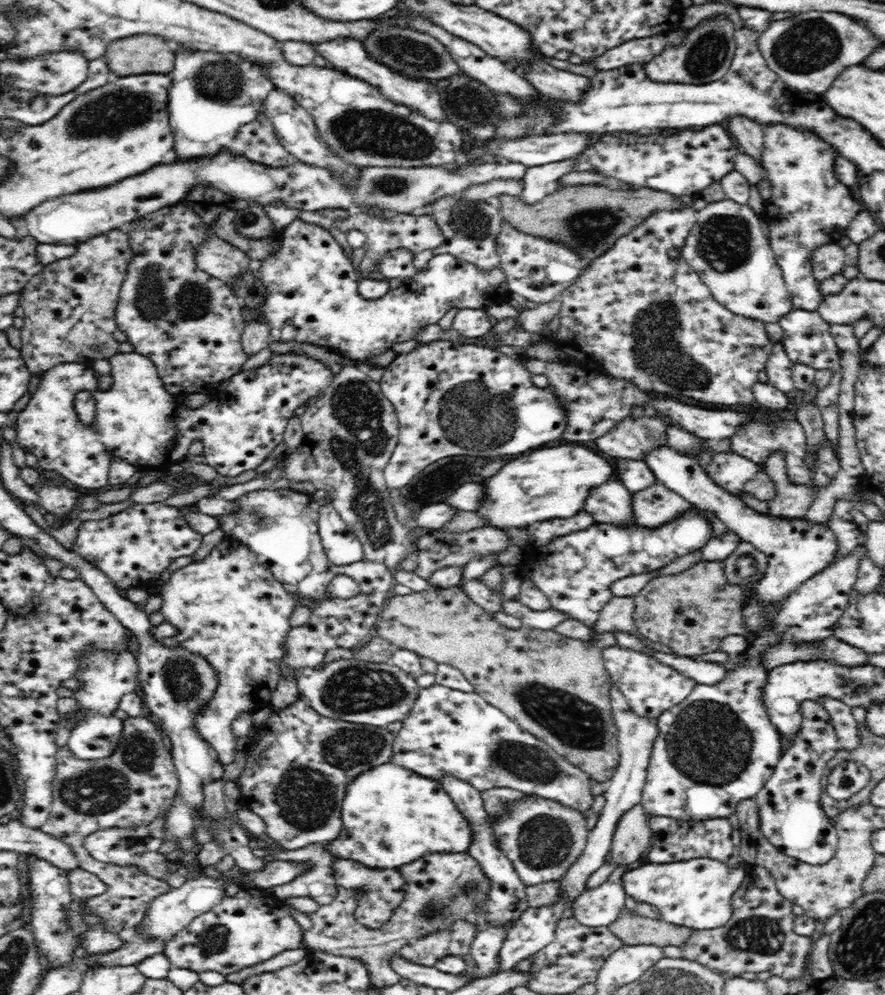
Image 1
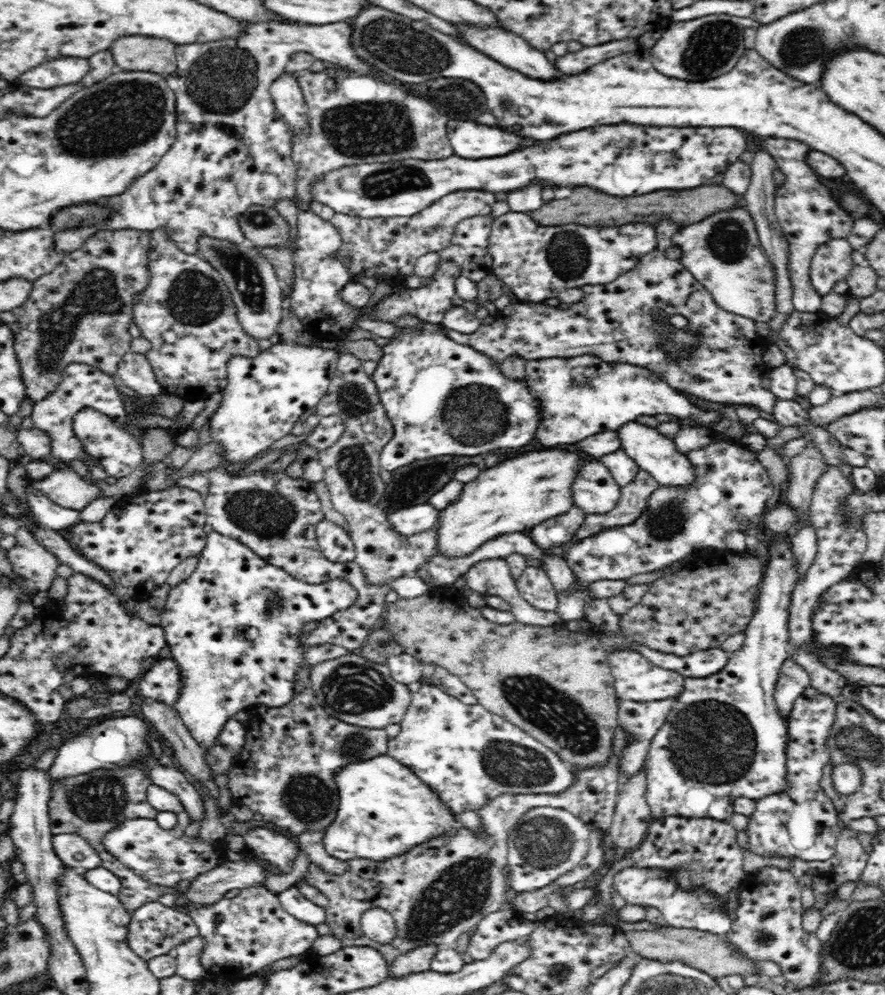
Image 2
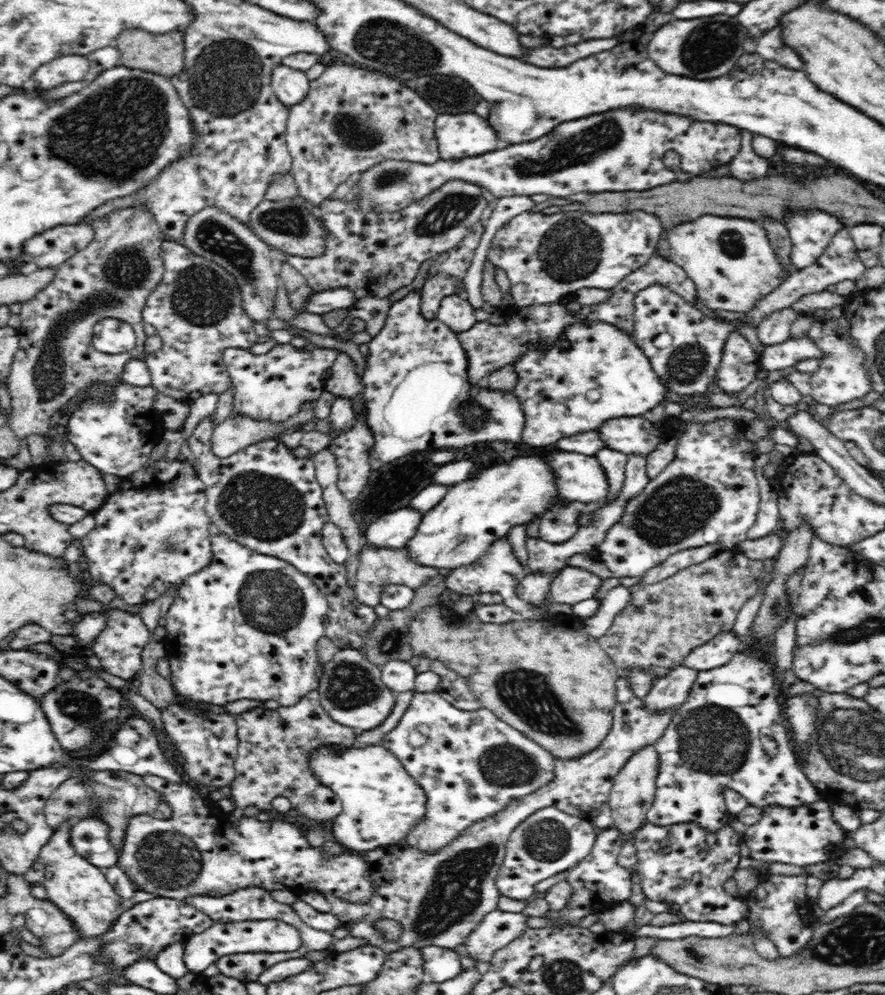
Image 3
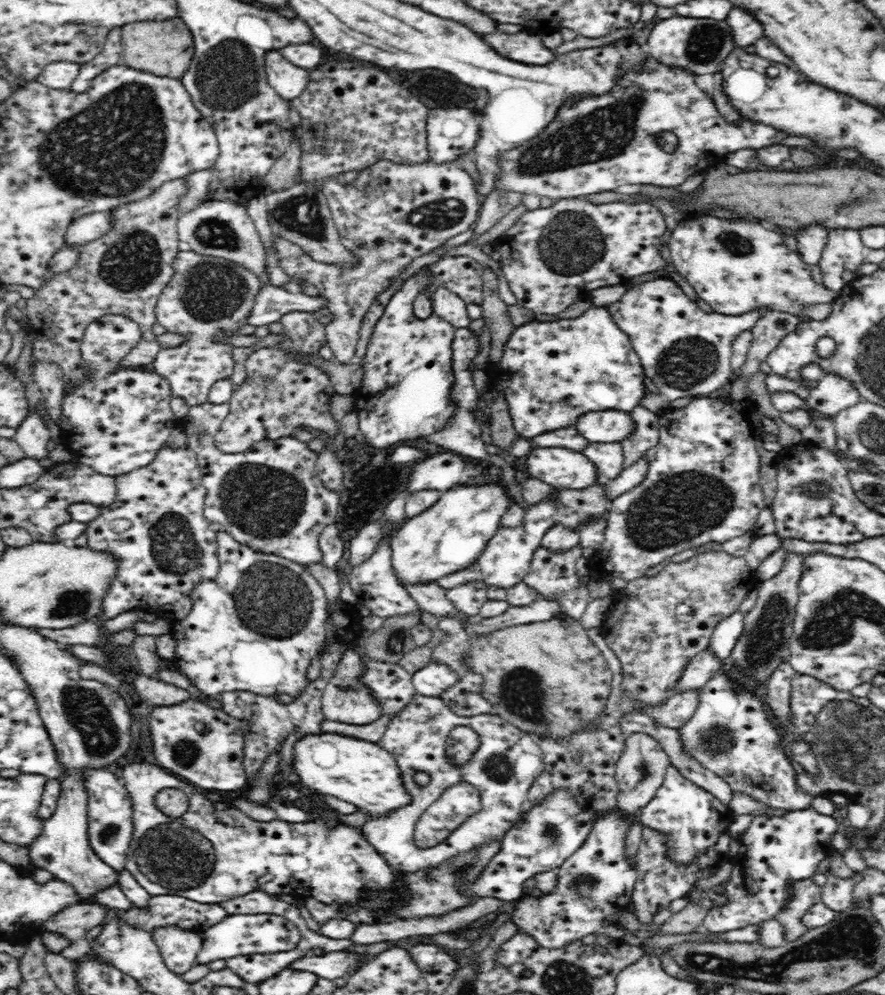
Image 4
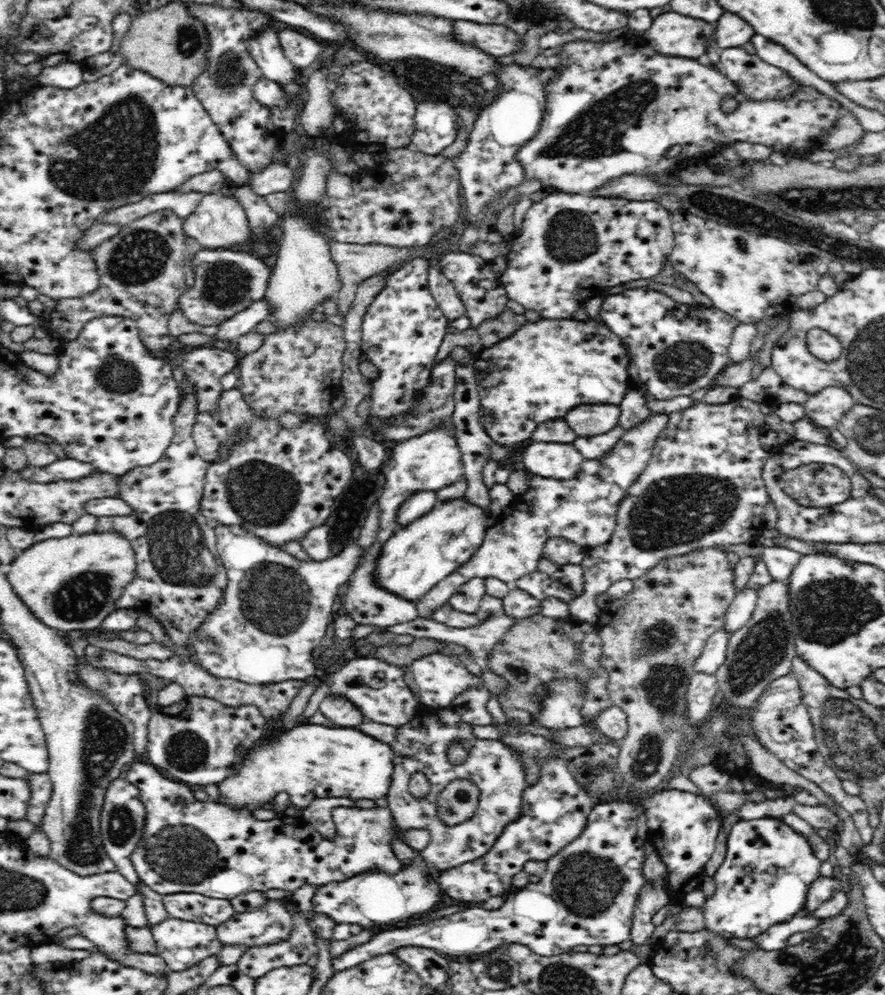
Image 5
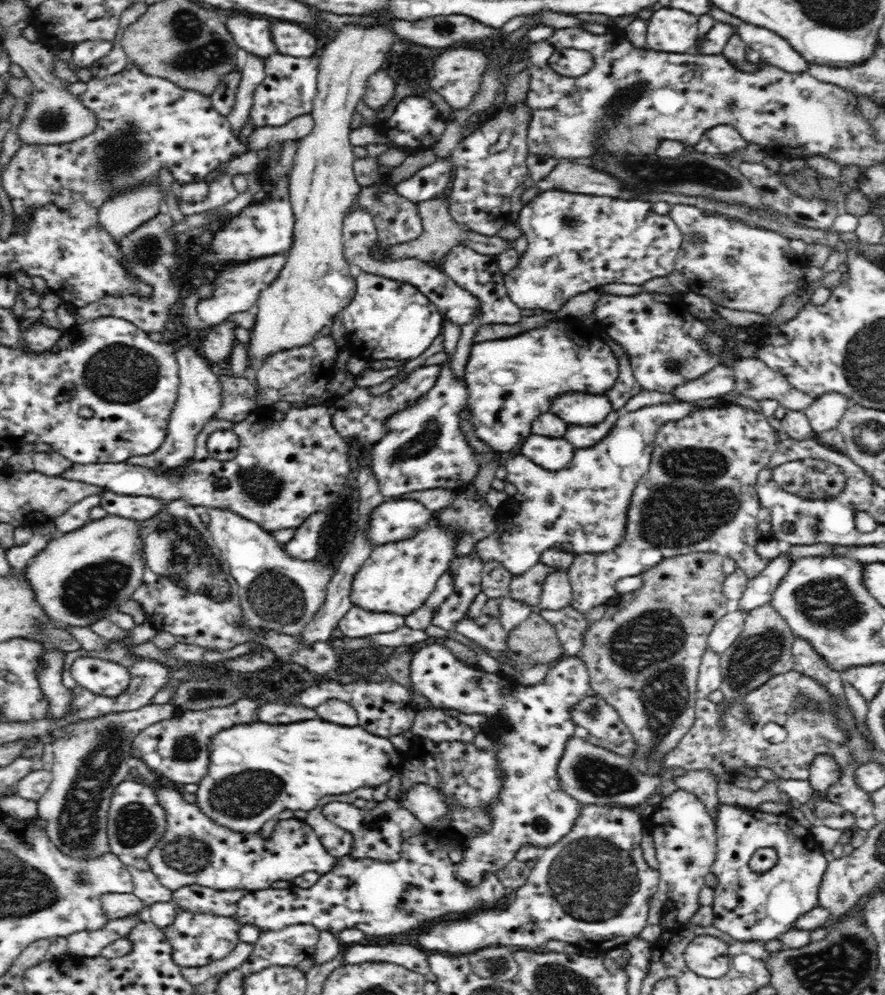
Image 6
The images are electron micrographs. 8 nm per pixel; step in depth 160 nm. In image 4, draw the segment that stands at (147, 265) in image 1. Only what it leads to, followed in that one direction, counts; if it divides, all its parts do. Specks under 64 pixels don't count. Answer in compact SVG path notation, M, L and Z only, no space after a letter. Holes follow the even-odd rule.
M192 250L178 251L172 262L172 278L166 288L160 292L154 306L156 320L167 332L173 332L184 337L178 346L161 349L156 358L148 366L152 371L166 378L170 383L170 393L173 397L180 397L186 401L188 407L199 406L207 402L207 394L211 386L218 380L229 379L234 370L232 349L234 346L228 338L241 335L240 328L249 324L258 291L260 279L246 271L244 267L224 258L204 256Z

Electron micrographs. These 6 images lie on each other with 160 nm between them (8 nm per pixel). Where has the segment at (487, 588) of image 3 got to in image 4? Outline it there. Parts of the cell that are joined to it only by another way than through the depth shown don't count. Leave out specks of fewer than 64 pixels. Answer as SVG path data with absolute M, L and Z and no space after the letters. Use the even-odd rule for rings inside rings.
M599 476L596 486L588 489L556 489L555 496L559 498L559 505L554 505L550 501L542 501L540 504L525 506L523 525L516 528L500 527L496 531L496 536L488 542L486 549L475 563L458 572L452 572L449 576L442 576L437 583L445 590L450 590L461 584L479 580L487 585L506 590L522 582L528 572L533 553L541 546L541 541L546 532L552 528L552 524L563 524L576 532L580 522L609 510L611 500L604 497L604 489L601 488L602 479Z

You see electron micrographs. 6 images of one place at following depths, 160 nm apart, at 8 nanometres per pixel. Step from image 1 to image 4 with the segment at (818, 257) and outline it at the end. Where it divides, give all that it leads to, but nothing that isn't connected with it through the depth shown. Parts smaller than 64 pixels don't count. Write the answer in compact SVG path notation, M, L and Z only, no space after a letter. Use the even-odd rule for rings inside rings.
M831 229L818 264L825 287L839 289L843 285L844 272L860 278L858 272L860 266L866 262L866 251L856 229ZM657 277L628 289L618 302L609 304L607 309L614 322L630 337L646 376L658 386L661 395L668 402L684 397L712 396L725 389L726 382L732 375L731 345L741 332L750 331L755 322L773 312L767 306L760 306L736 316L723 315L716 311L704 312L696 302L688 298L676 281L664 277Z

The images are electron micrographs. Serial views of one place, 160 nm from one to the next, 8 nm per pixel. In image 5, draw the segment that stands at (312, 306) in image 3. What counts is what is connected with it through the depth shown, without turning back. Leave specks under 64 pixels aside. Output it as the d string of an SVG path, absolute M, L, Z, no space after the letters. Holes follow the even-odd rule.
M265 298L256 300L246 310L242 310L237 315L225 320L219 326L219 331L215 335L218 340L231 340L236 342L242 335L254 331L256 326L264 320L269 320L271 316L271 306Z

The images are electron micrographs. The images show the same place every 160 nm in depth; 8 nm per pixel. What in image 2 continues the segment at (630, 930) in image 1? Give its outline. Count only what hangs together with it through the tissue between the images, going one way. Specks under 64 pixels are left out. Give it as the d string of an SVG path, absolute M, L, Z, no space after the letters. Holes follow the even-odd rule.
M658 927L654 931L624 931L622 932L634 952L643 959L662 962L682 961L714 978L728 974L742 974L744 977L752 972L758 972L758 967L750 960L743 958L739 952L722 939L721 935L712 932L692 930L688 928Z

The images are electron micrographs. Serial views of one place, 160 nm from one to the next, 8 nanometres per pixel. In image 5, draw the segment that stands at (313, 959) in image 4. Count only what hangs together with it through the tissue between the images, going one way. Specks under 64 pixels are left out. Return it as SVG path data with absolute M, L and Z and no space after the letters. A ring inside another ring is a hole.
M627 800L612 802L597 802L589 814L582 834L564 847L556 856L547 860L547 869L538 884L528 884L524 888L513 890L504 899L504 905L499 910L484 910L477 906L446 916L442 920L434 920L430 924L420 924L414 928L395 928L375 934L370 942L344 952L340 957L331 958L331 968L334 974L354 968L374 956L395 953L404 947L423 947L434 949L442 955L451 955L459 959L466 956L476 957L496 948L504 948L513 943L522 944L539 956L555 956L569 952L576 946L601 947L619 945L630 939L633 911L641 892L646 884L642 875L644 862L644 840L638 838L636 818L640 813L639 806Z

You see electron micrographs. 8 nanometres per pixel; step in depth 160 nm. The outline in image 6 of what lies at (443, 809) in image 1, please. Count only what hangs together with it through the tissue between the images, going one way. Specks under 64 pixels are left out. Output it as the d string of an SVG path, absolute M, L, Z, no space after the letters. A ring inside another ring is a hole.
M322 720L294 724L239 724L222 729L211 738L208 772L199 780L198 808L214 822L236 832L258 832L264 822L282 810L303 814L314 810L323 796L350 794L362 787L386 785L399 769L402 753L390 740L358 726L338 726Z

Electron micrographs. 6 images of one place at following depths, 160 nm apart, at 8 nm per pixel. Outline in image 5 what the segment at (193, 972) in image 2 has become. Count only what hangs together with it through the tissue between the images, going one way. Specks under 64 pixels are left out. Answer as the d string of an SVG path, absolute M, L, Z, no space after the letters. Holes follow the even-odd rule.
M292 897L285 901L270 900L270 904L262 906L254 912L235 913L230 920L216 927L218 941L224 946L244 946L248 948L264 948L272 945L283 945L290 938L293 930L291 914L287 913L285 904L292 904Z

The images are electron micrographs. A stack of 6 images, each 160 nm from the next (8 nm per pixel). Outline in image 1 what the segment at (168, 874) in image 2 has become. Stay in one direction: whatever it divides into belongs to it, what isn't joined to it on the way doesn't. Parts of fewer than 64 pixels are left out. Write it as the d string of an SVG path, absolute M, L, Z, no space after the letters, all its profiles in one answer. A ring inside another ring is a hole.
M164 814L153 820L149 825L138 828L105 828L92 834L89 834L82 842L84 850L93 859L103 863L118 865L120 868L129 868L136 866L147 872L156 879L166 880L168 872L166 871L166 857L156 853L160 844L164 842Z

